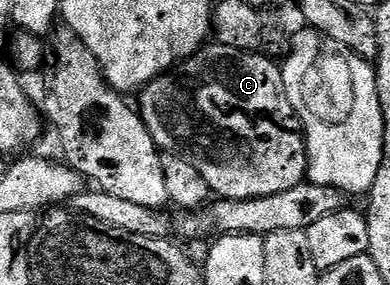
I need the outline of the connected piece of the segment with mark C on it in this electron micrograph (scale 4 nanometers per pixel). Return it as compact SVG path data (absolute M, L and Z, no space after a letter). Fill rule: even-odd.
M214 41L208 42L200 47L198 51L193 52L189 58L178 64L177 69L172 70L170 73L161 74L152 83L147 84L146 87L142 88L139 97L139 103L137 102L138 110L142 114L145 125L150 129L156 145L160 149L182 149L186 152L195 166L198 167L201 177L205 177L205 181L216 196L224 199L269 197L273 193L285 193L287 186L292 187L304 182L307 178L307 140L303 137L299 114L295 112L287 96L280 64L278 62L275 64L273 60L266 59L263 53L233 49L229 45L221 45Z

